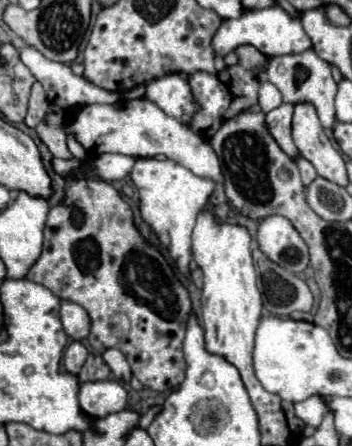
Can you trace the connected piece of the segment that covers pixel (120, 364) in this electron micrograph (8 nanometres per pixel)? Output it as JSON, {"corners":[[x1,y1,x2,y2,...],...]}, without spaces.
{"corners":[[108,349,108,351,104,351,104,361,106,361,106,365,110,367,110,371,114,373,114,377,116,377,118,381,128,383,128,381,132,379,130,365,128,365,126,357,124,357,118,349]]}

